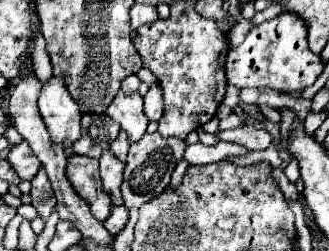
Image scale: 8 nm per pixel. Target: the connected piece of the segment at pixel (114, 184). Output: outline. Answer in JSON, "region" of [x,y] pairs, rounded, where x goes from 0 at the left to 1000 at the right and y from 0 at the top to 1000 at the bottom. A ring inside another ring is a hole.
{"region":[[[322,598],[304,622],[304,709],[310,709],[310,749],[340,789],[347,821],[371,821],[377,813],[377,797],[365,781],[371,685],[377,685],[377,653],[365,637],[353,637],[334,598]]]}

